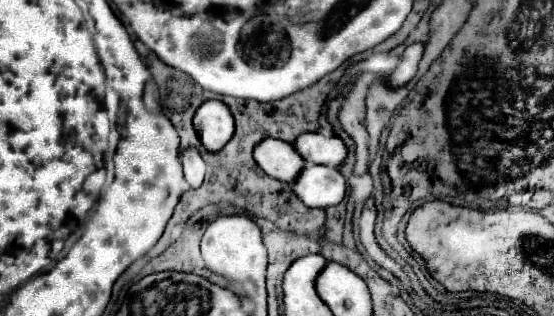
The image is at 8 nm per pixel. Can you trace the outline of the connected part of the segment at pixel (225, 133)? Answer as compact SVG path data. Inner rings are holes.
M207 100L195 112L193 128L207 152L219 152L233 136L233 116L219 100Z

